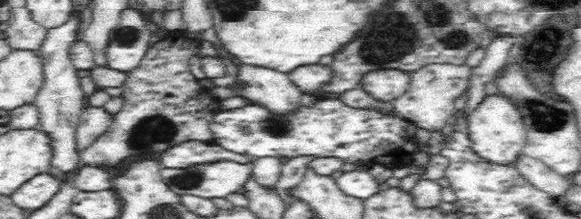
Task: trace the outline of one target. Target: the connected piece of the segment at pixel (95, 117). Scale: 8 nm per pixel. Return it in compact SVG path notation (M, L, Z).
M87 105L80 114L79 124L76 128L76 144L80 151L94 143L100 135L109 129L114 121L114 114L103 107Z

